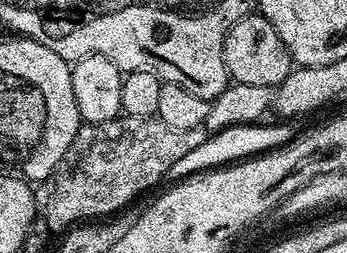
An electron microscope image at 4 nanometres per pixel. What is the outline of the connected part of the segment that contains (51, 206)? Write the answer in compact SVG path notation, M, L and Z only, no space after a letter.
M118 116L106 122L82 125L71 148L67 148L63 160L59 160L57 167L36 187L35 197L40 221L45 221L49 230L64 232L82 222L107 218L126 209L144 190L151 189L157 181L160 183L165 173L170 170L171 164L176 164L178 160L183 160L183 156L187 156L187 152L199 148L199 144L203 144L206 137L204 129L176 130L163 124L156 116Z

